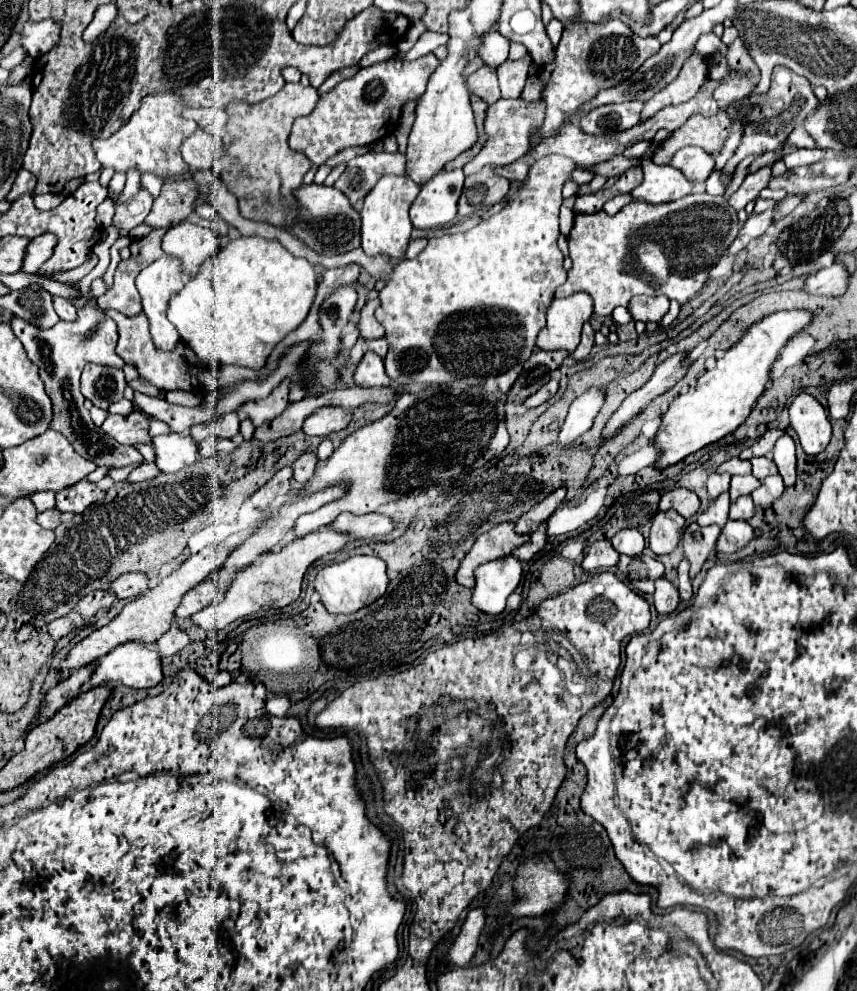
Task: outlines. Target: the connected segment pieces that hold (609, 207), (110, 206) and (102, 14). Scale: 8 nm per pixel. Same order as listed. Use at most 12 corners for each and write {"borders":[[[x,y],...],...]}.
{"borders":[[[616,196],[604,204],[606,214],[620,212],[632,198]],[[110,197],[97,208],[96,223],[105,229],[112,223],[115,205]],[[114,4],[100,6],[84,40],[92,42],[118,16]]]}

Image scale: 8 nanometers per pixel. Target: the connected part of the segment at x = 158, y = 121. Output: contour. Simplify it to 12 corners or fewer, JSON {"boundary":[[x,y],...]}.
{"boundary":[[172,92],[146,96],[116,134],[94,142],[102,166],[186,172],[198,130]]}

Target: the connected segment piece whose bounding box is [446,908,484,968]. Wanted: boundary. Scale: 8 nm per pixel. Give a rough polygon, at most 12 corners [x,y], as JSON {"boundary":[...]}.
{"boundary":[[484,908],[470,910],[446,952],[448,964],[464,968],[478,948]]}

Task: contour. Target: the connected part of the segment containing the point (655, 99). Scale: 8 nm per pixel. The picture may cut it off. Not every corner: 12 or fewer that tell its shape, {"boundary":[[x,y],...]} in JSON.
{"boundary":[[694,52],[676,80],[656,92],[640,122],[690,100],[708,80],[710,58]]}

